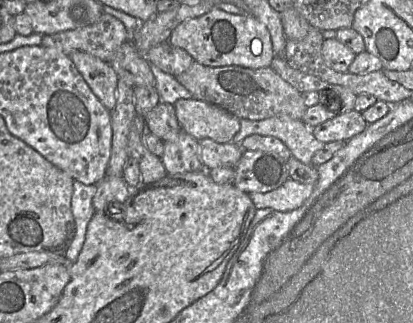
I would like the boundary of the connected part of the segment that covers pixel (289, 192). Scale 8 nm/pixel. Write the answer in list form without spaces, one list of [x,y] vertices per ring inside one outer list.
[[[287,179],[280,187],[269,192],[247,193],[257,209],[292,211],[300,207],[314,190],[314,184],[302,184]]]

